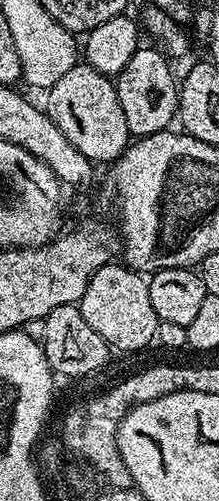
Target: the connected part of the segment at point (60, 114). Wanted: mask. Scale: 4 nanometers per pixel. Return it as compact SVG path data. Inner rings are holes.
M76 65L57 81L47 92L45 110L51 119L85 153L92 164L114 164L123 154L123 150L132 142L129 125L125 121L125 109L121 109L121 101L117 101L117 89L108 76L88 65Z

